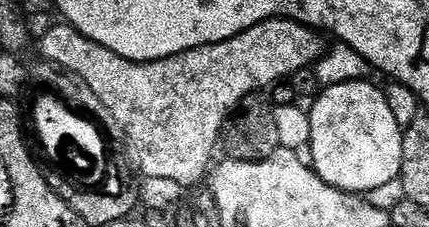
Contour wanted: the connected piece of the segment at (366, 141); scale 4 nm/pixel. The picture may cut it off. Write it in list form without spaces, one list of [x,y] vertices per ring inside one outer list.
[[[364,80],[326,87],[309,106],[310,165],[325,184],[350,195],[363,196],[366,190],[379,190],[394,183],[402,172],[404,127],[397,124],[386,93],[373,83]]]

